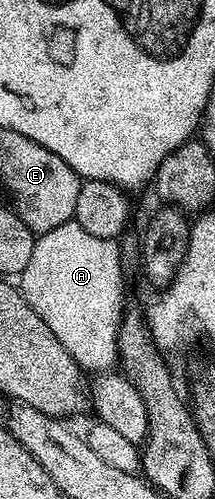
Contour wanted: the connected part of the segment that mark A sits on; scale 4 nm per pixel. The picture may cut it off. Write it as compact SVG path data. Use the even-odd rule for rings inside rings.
M76 222L63 223L58 225L58 229L50 229L44 235L39 236L34 245L34 253L30 253L30 262L26 264L26 269L18 276L18 290L24 296L34 313L38 313L42 317L42 321L46 321L46 325L50 325L50 333L54 333L58 337L58 341L62 341L62 345L74 357L74 361L85 372L91 373L107 373L111 372L118 363L118 352L116 350L116 342L118 341L118 333L120 332L120 321L126 310L124 304L124 263L120 260L119 242L111 239L103 239L102 237L94 237L90 233L86 233L86 229L82 229L82 225Z

